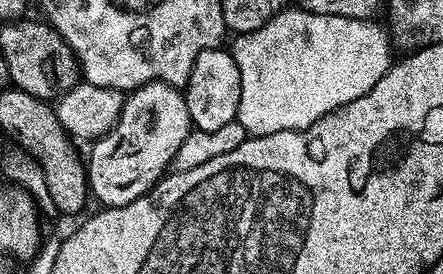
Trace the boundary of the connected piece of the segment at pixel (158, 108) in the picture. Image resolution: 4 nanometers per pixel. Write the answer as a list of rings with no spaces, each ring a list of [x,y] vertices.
[[[156,80],[141,88],[132,89],[116,126],[100,140],[92,141],[90,148],[93,149],[90,150],[89,156],[87,152],[89,190],[92,199],[98,200],[98,205],[118,208],[127,206],[127,202],[135,202],[135,198],[146,195],[160,182],[161,177],[172,169],[175,154],[179,154],[179,146],[183,146],[183,138],[187,138],[192,128],[193,123],[189,117],[187,102],[180,87]]]

